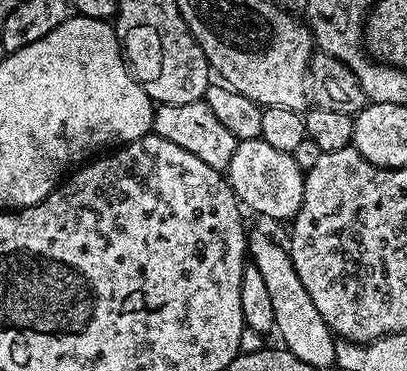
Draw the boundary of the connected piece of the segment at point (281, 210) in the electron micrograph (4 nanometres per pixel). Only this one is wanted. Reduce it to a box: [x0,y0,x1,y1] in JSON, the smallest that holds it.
[227,138,305,221]

